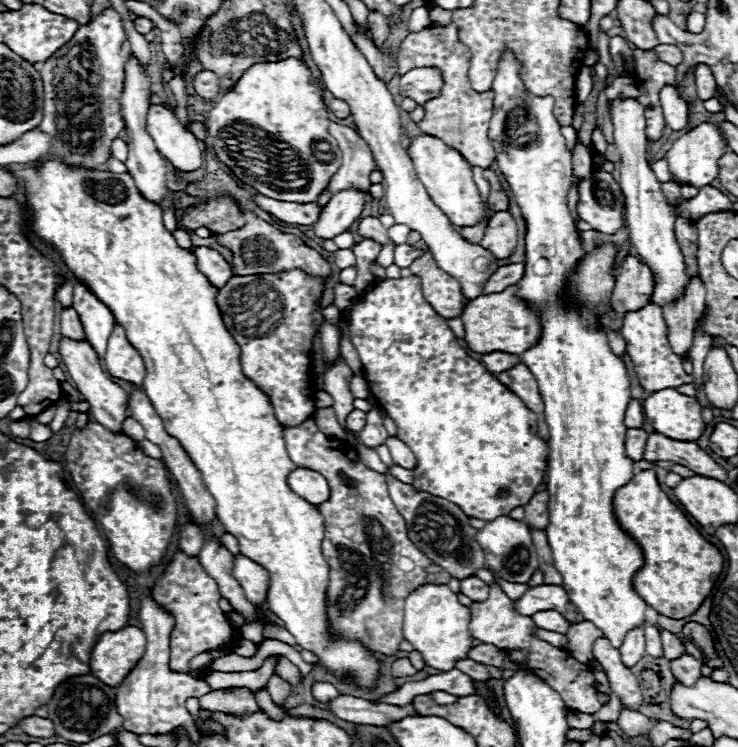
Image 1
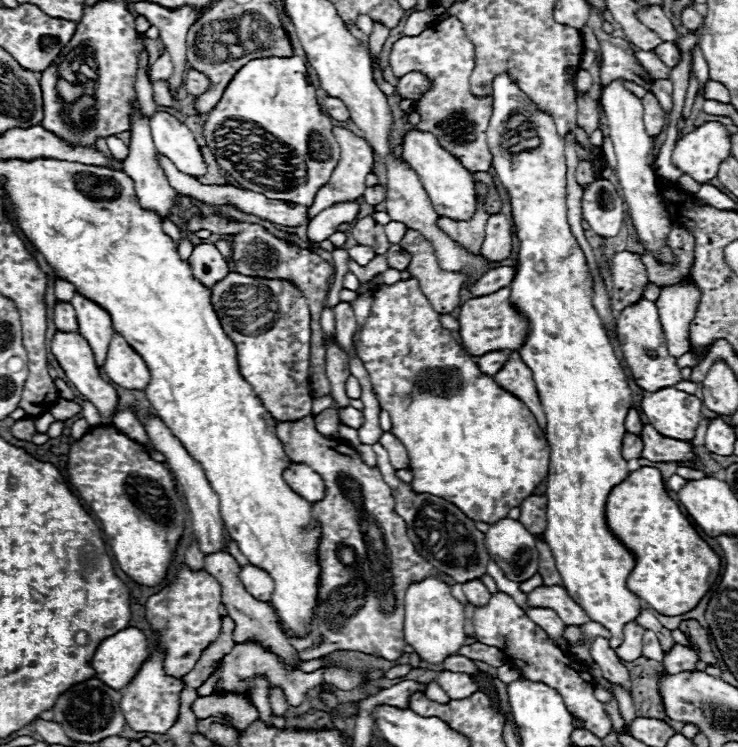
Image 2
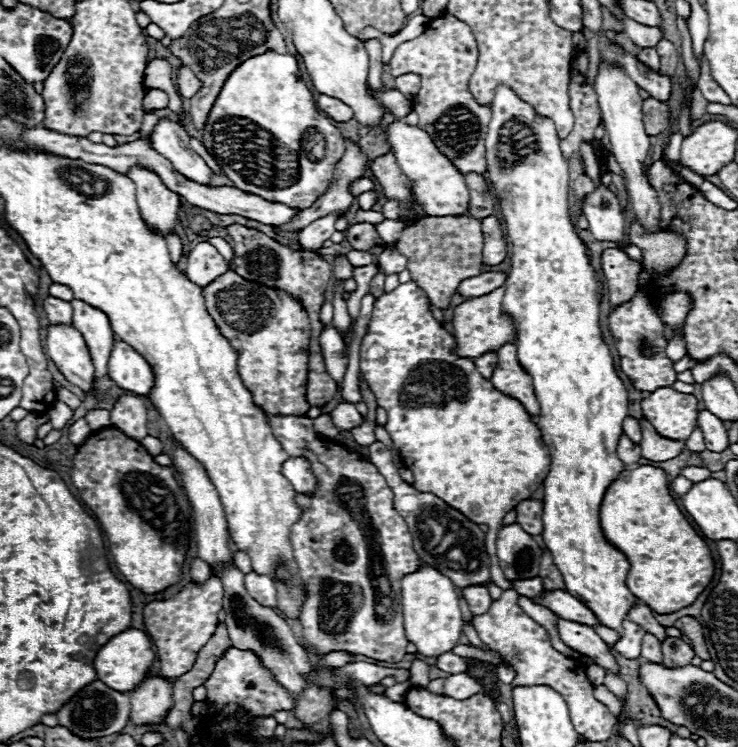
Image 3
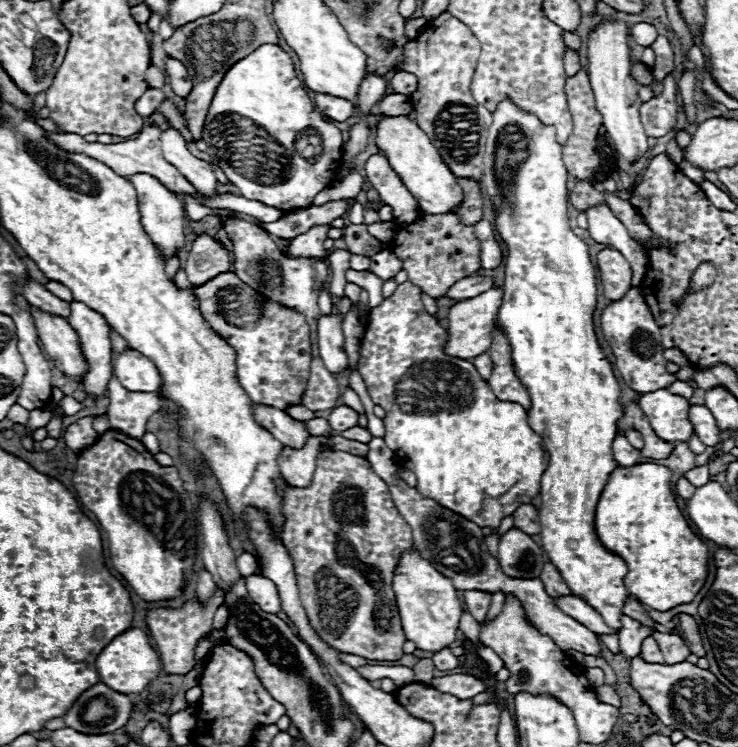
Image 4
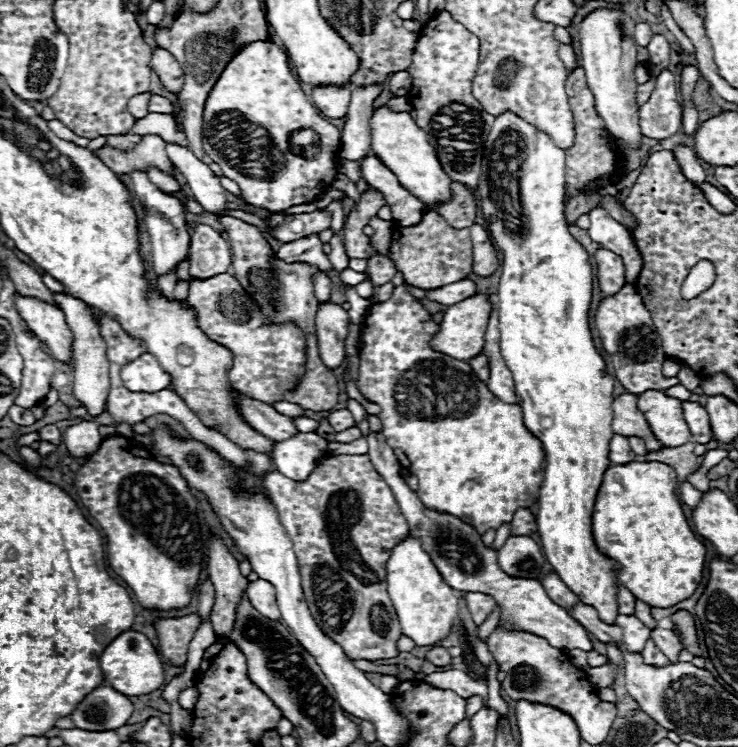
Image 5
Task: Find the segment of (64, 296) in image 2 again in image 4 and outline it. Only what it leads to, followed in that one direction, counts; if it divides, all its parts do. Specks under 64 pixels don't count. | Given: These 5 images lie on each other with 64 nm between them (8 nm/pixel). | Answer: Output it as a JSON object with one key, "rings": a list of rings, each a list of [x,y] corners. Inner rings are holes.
{"rings":[[[48,280],[48,282],[46,282],[46,288],[48,288],[54,296],[58,296],[58,298],[62,298],[62,300],[66,300],[66,302],[70,302],[70,300],[72,300],[72,292],[70,292],[64,284],[60,284],[60,282]]]}

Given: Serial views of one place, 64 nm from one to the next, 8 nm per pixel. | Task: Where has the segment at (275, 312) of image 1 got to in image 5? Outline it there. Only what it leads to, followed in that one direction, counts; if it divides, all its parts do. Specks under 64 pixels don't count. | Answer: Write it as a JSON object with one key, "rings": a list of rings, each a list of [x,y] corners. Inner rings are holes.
{"rings":[[[216,274],[208,280],[190,280],[190,288],[188,288],[188,308],[196,310],[196,322],[200,324],[200,330],[214,342],[222,344],[224,348],[228,348],[232,352],[232,366],[228,370],[228,380],[230,384],[244,392],[246,396],[272,404],[276,400],[282,400],[282,392],[284,390],[292,390],[294,388],[294,380],[298,378],[298,374],[304,372],[304,336],[302,332],[292,326],[266,326],[264,324],[264,316],[260,312],[260,308],[250,300],[250,296],[244,292],[244,288],[240,286],[240,282],[230,276],[230,274]]]}

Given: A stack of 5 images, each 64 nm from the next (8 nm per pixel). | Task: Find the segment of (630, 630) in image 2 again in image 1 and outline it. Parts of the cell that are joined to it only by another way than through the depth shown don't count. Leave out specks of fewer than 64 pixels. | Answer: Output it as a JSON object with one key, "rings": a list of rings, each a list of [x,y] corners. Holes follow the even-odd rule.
{"rings":[[[642,626],[640,628],[632,628],[632,632],[626,634],[624,644],[618,650],[620,650],[622,662],[628,668],[634,666],[640,658],[644,658],[646,652],[644,652],[644,632],[642,632]]]}

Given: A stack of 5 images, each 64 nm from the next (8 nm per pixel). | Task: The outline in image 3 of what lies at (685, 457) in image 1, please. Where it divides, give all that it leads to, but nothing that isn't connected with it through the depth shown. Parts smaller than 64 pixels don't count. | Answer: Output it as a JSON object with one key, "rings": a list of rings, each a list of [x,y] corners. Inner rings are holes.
{"rings":[[[640,418],[638,422],[640,422],[642,434],[644,434],[644,450],[646,450],[646,458],[648,458],[648,460],[664,462],[664,460],[670,460],[670,458],[678,456],[678,454],[684,450],[684,442],[662,438],[662,436],[652,428],[652,424],[650,424],[646,418]]]}

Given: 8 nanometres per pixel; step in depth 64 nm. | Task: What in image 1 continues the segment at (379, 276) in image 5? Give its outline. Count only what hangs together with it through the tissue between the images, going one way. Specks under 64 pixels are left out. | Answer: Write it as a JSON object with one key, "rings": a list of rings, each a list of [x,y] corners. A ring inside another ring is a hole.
{"rings":[[[400,244],[394,248],[394,264],[398,268],[408,268],[416,258],[420,256],[420,250],[412,248],[412,246],[406,246],[406,244]]]}

